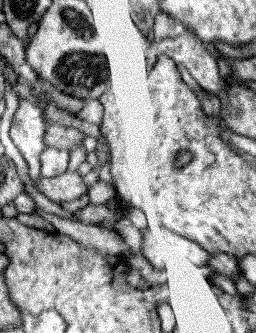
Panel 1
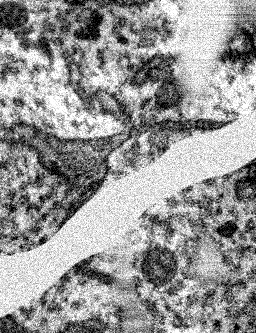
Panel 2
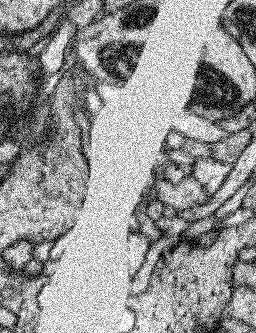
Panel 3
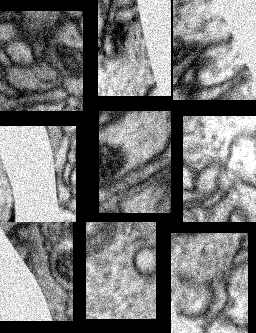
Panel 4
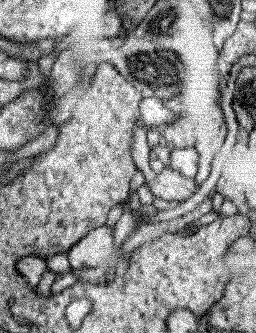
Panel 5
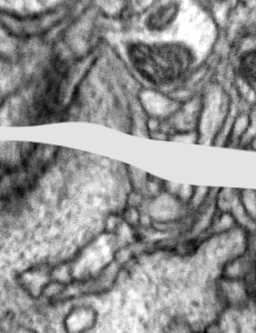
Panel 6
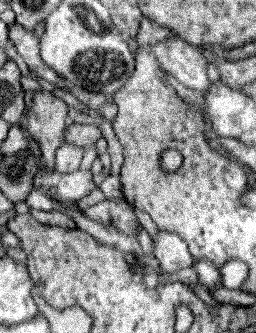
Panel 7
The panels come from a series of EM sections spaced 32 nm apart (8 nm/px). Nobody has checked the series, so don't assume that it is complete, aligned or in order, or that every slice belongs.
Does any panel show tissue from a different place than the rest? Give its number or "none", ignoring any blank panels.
2

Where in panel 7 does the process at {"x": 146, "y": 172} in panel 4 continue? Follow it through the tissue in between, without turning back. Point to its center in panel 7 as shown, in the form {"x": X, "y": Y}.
{"x": 26, "y": 46}

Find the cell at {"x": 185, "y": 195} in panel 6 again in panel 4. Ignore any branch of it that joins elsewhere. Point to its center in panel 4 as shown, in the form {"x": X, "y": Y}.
{"x": 20, "y": 51}

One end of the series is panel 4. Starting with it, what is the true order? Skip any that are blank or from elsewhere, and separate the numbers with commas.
4, 7, 1, 5, 6, 3

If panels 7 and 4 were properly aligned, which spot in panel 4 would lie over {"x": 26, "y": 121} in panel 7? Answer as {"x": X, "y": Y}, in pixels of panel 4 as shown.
{"x": 59, "y": 18}

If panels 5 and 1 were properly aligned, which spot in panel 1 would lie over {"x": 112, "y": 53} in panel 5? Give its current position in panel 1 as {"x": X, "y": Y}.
{"x": 160, "y": 51}

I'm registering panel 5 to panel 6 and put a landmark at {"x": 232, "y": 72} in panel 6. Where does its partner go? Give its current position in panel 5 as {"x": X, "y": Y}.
{"x": 230, "y": 101}

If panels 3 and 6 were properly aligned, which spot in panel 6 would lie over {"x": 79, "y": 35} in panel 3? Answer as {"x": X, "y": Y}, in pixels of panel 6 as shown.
{"x": 107, "y": 21}

